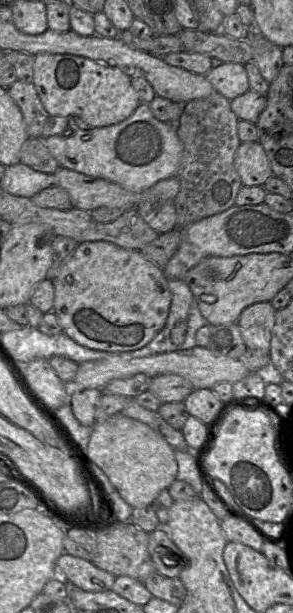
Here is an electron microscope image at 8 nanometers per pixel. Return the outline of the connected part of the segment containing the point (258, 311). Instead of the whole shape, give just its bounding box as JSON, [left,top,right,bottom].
[236,302,275,351]

